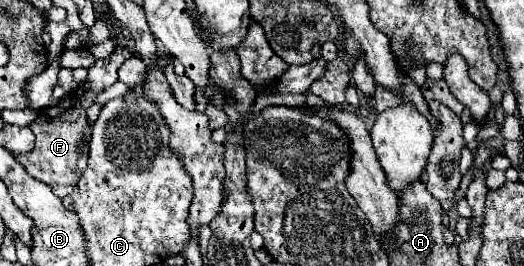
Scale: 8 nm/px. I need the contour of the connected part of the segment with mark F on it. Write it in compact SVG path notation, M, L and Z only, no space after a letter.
M114 51L110 57L96 61L92 67L88 67L88 79L72 93L66 93L54 107L46 107L40 111L38 119L30 125L30 129L36 135L36 147L28 155L18 155L16 159L26 167L26 171L38 179L50 185L58 197L66 197L68 193L74 191L82 171L86 169L86 157L88 157L88 147L82 149L82 133L86 129L86 107L94 103L94 97L110 87L112 83L118 81L118 69L120 65L130 59L130 51Z

